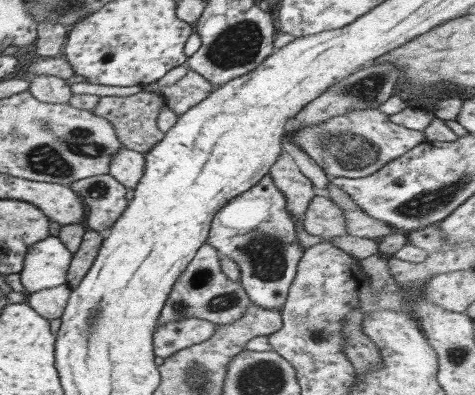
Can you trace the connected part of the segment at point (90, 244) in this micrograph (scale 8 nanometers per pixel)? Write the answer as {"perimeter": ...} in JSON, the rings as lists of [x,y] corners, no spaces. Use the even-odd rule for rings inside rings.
{"perimeter":[[[87,230],[83,234],[79,249],[72,254],[70,268],[66,276],[67,285],[70,287],[80,285],[83,277],[89,272],[89,268],[93,266],[94,259],[98,255],[103,238],[103,233],[93,230]]]}

